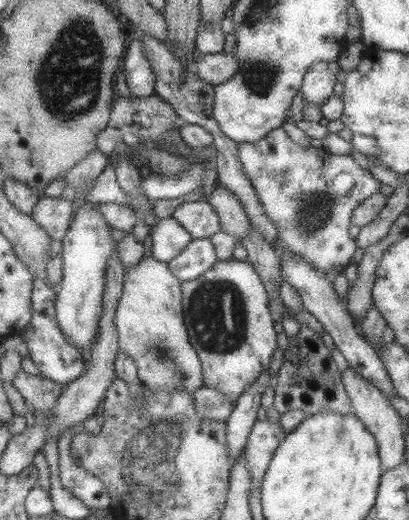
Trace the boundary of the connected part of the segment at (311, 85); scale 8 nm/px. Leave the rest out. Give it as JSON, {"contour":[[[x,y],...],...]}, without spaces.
{"contour":[[[338,61],[313,63],[304,77],[304,85],[301,90],[304,99],[317,103],[317,105],[323,105],[331,95],[335,95],[339,70]]]}

